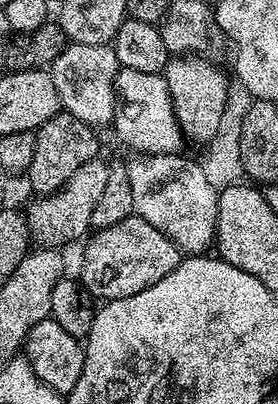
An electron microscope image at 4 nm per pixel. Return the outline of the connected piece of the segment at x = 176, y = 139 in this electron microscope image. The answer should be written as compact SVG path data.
M119 68L114 80L114 92L118 102L112 129L118 132L118 137L124 144L134 148L135 154L178 153L181 150L180 147L184 144L182 129L174 114L168 83L162 73Z

